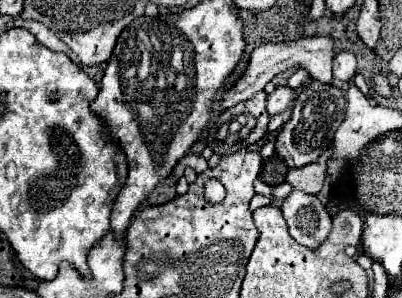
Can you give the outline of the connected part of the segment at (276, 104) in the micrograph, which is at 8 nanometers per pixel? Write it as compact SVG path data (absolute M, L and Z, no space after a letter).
M283 86L283 88L275 88L275 92L271 92L267 96L267 112L269 114L279 114L285 108L289 108L289 102L293 100L293 90Z

